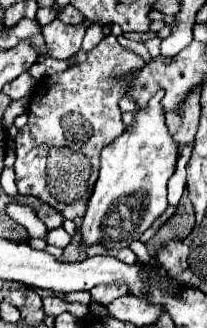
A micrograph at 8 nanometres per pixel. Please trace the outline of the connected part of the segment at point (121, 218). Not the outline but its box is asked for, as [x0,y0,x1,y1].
[80,91,178,249]

